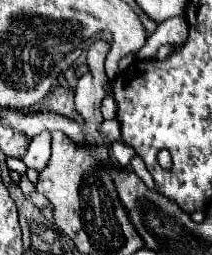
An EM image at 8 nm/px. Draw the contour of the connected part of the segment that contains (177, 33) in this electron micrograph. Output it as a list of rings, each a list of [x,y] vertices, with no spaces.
[[[173,17],[159,23],[155,33],[149,37],[149,41],[145,43],[145,47],[140,49],[139,57],[141,59],[149,59],[157,55],[157,49],[161,45],[179,45],[187,41],[187,21],[185,17]]]

